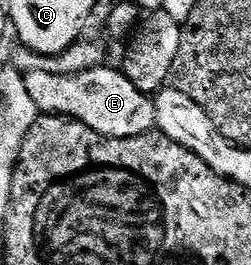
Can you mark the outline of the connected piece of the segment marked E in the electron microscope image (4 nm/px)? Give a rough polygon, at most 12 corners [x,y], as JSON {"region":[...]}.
{"region":[[109,64],[30,70],[42,115],[108,138],[150,133],[157,103]]}

